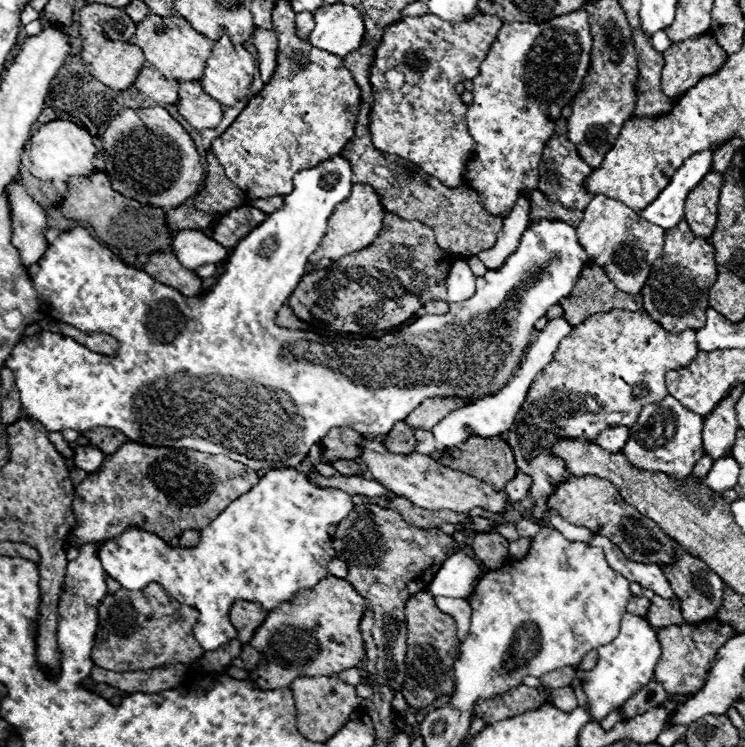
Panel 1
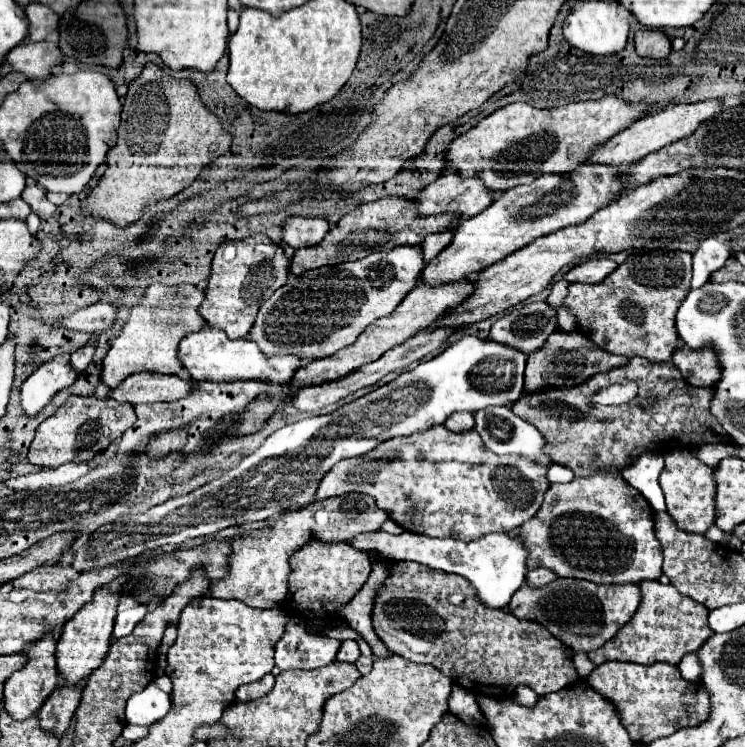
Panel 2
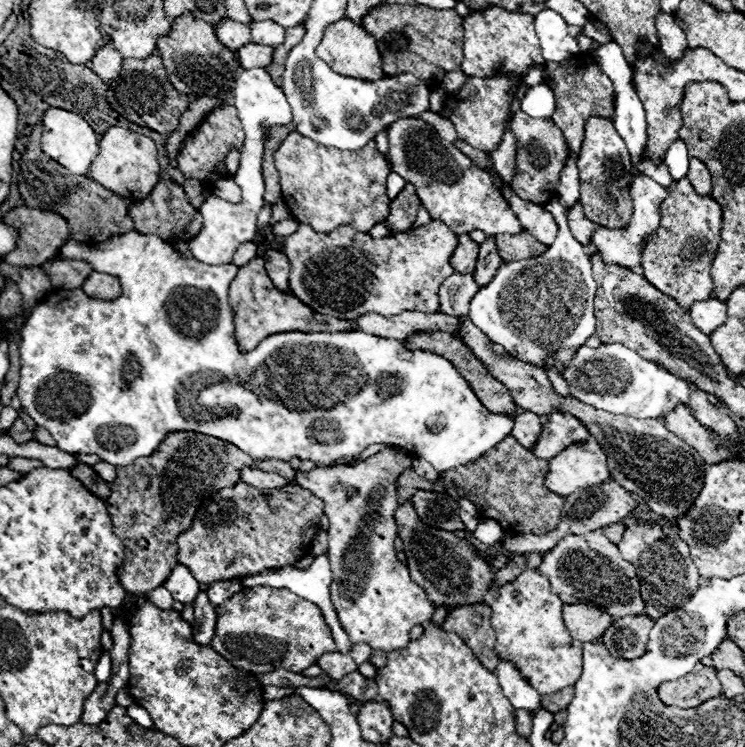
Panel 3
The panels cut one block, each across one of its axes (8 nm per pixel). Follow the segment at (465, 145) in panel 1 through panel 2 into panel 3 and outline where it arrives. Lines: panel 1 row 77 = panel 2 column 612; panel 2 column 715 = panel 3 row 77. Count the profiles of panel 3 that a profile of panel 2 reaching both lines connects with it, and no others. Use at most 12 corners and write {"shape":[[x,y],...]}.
{"shape":[[382,4],[362,26],[388,76],[438,88],[462,64],[462,16]]}

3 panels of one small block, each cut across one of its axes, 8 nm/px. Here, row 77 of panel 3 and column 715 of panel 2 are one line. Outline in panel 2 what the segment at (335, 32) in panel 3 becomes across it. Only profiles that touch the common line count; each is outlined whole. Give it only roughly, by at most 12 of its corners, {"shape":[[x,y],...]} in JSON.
{"shape":[[710,346],[674,350],[672,362],[692,386],[712,386],[722,374]]}

